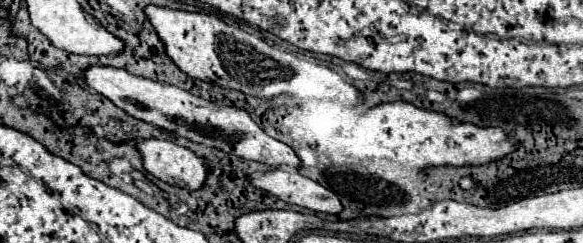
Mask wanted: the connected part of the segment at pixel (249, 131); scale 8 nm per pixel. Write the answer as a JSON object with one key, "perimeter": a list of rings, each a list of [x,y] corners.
{"perimeter":[[[90,66],[86,70],[86,82],[88,88],[110,98],[118,108],[122,108],[124,112],[128,112],[130,116],[150,122],[154,126],[160,126],[168,132],[174,132],[178,136],[184,136],[192,142],[200,142],[206,146],[214,146],[222,152],[246,158],[246,160],[256,160],[256,162],[264,162],[268,166],[292,166],[292,168],[300,168],[300,158],[296,156],[296,152],[268,136],[252,118],[248,112],[240,110],[240,108],[232,108],[232,106],[224,106],[220,102],[208,102],[202,100],[178,86],[170,86],[170,84],[162,84],[162,82],[154,82],[148,78],[140,78],[134,76],[122,68],[104,68],[104,66]]]}

